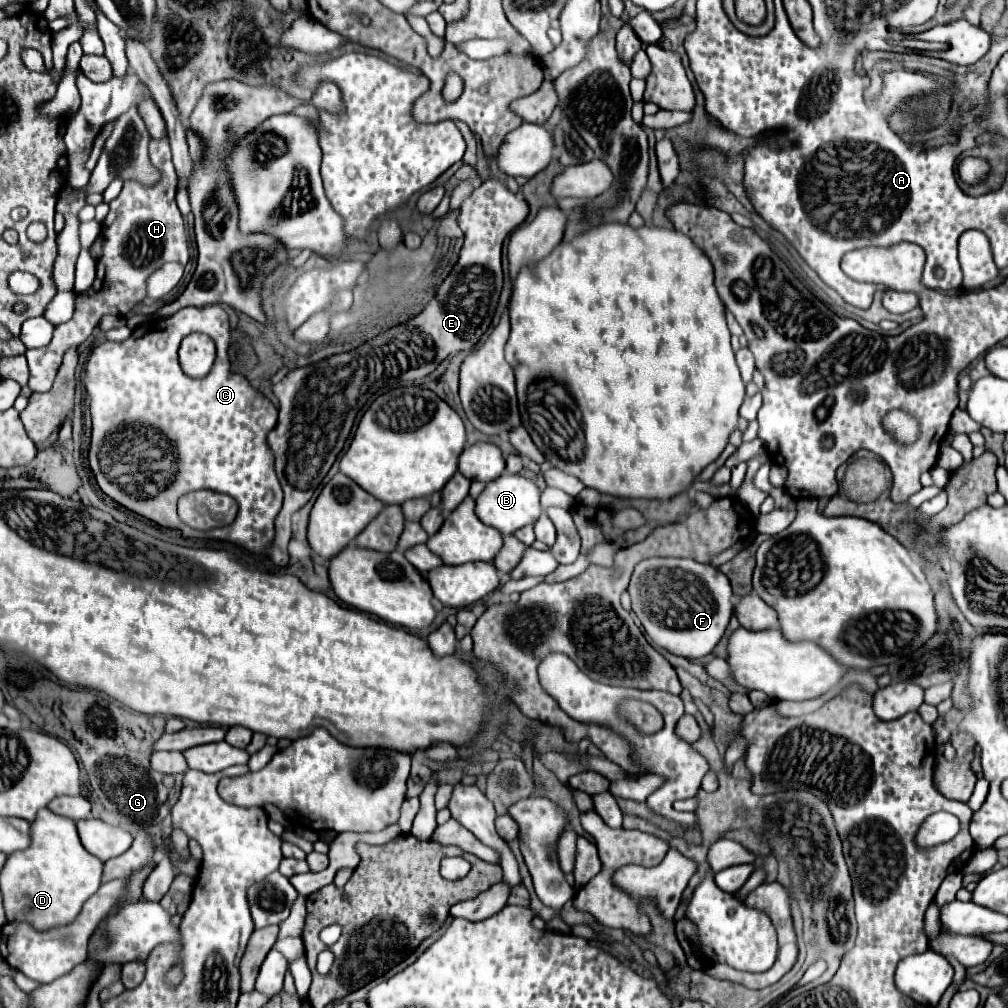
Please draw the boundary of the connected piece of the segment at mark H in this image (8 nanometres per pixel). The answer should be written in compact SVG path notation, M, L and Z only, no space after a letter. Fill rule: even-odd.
M168 138L150 140L150 162L154 168L160 170L160 180L152 186L144 186L136 180L126 180L122 192L116 196L116 200L110 202L110 212L102 222L102 256L96 262L96 280L92 290L76 294L74 316L66 324L56 326L54 338L48 346L26 350L30 368L28 386L32 392L46 392L52 388L64 352L70 346L78 346L80 342L84 342L98 326L102 316L128 316L132 308L146 298L146 280L154 270L158 270L166 262L188 262L184 222L174 200L178 176L172 164Z

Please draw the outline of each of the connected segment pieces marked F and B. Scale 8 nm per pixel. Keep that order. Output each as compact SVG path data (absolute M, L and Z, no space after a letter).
M690 558L642 560L632 574L628 594L632 598L632 612L640 618L652 642L684 658L708 656L720 642L734 612L728 578L718 568Z
M504 472L500 478L486 484L482 494L476 498L476 516L486 524L496 528L500 534L512 534L518 528L526 524L534 524L542 514L540 508L540 490L538 486L520 476L520 474L508 474Z

